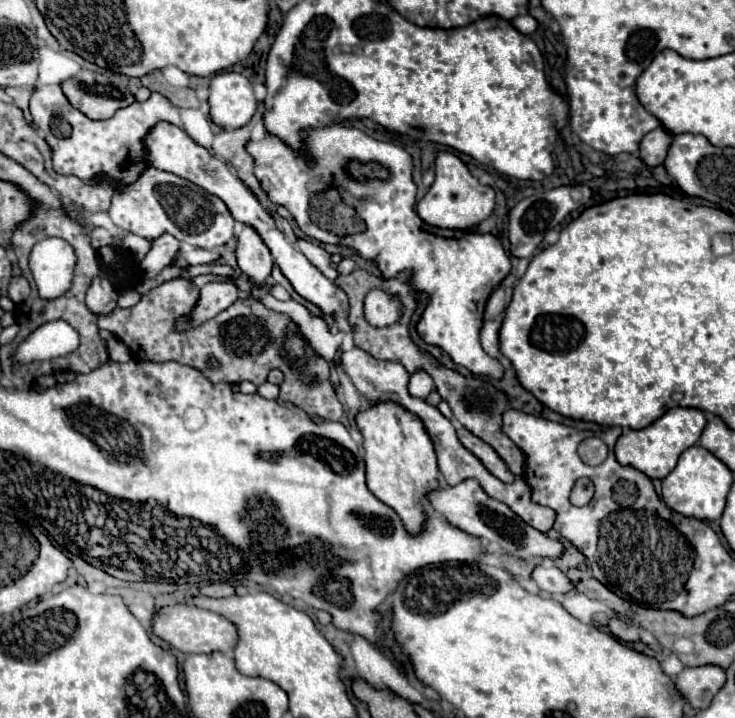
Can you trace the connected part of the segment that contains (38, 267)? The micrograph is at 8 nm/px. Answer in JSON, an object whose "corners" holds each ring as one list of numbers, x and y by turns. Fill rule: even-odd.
{"corners":[[45,238,31,250,29,266,41,298,57,298,71,286,75,254,61,238]]}

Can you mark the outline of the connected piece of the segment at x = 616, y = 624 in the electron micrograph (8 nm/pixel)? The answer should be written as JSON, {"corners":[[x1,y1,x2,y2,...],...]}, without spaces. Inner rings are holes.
{"corners":[[611,618,609,624,607,624,607,628,609,628,611,634,613,634,615,638,619,638,621,642,635,642,635,640,639,640,639,630,637,630,637,626,627,624,627,622,619,620,619,618]]}

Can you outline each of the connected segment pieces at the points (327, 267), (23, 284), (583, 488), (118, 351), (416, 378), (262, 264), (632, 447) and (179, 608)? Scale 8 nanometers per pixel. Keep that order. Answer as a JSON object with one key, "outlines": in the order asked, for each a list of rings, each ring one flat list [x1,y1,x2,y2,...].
{"outlines":[[[299,240,299,246,297,246,329,280,334,281,337,278,337,272,331,268,331,256,317,244,311,244,309,240]],[[13,276,9,284,9,298,19,304,29,296,29,282,23,276]],[[579,478,573,486,573,492,571,492,571,502,575,506,585,506,589,504,589,500,593,498,593,492,595,492,595,486,589,478]],[[111,336,107,340,107,352,109,352,109,358,113,362,129,362,131,360,129,350,125,348,125,344,121,344,121,340,117,340,115,336]],[[417,370,417,372,411,374,411,380,409,380,411,396,425,400,431,390,433,390,433,380,431,380,429,374,425,374,423,370]],[[243,224,243,230,237,236,235,254,237,254,237,262,239,262,239,268,243,270,243,274,251,276,253,284,263,286,271,274,273,256,253,226]],[[671,408,667,410,659,420,655,420,651,426,641,428,641,430,625,430,617,444,615,444,615,454,619,464,633,466,639,472,643,472,649,478,665,478,677,464,677,458,683,450,689,446,697,444,701,438,701,432,705,428,705,414,697,408]],[[185,604,159,608,151,618,151,630,155,636,159,636,161,640,165,640,167,644,185,654,209,654,209,652,231,654,235,646,235,626,229,620,225,620,215,612,189,608]]]}

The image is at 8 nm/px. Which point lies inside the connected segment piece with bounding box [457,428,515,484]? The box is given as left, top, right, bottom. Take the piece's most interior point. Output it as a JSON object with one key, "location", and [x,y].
{"location":[484,452]}

